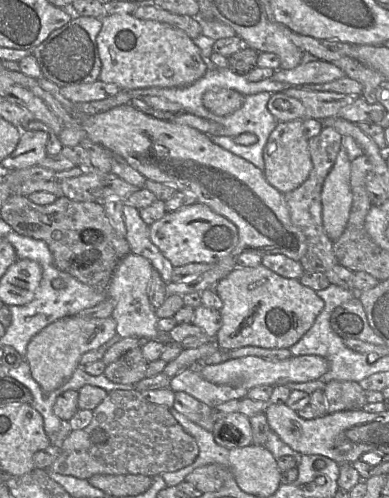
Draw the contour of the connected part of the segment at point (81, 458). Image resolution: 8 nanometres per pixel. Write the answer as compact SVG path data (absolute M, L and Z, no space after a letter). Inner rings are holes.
M114 390L92 411L88 426L71 430L64 439L61 453L49 467L52 471L89 479L94 475L144 475L160 476L191 465L198 456L198 446L193 438L172 416L170 408L145 400L137 390Z

